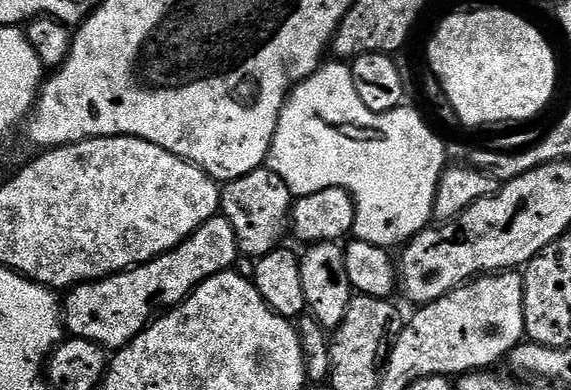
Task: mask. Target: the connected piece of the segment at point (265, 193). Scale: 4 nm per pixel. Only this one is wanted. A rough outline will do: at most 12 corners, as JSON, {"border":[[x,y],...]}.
{"border":[[264,166],[221,188],[244,257],[289,236],[293,197]]}

